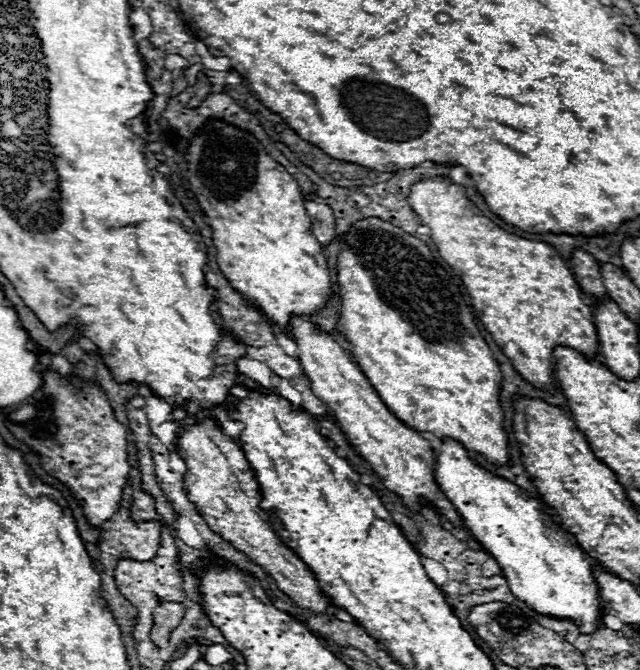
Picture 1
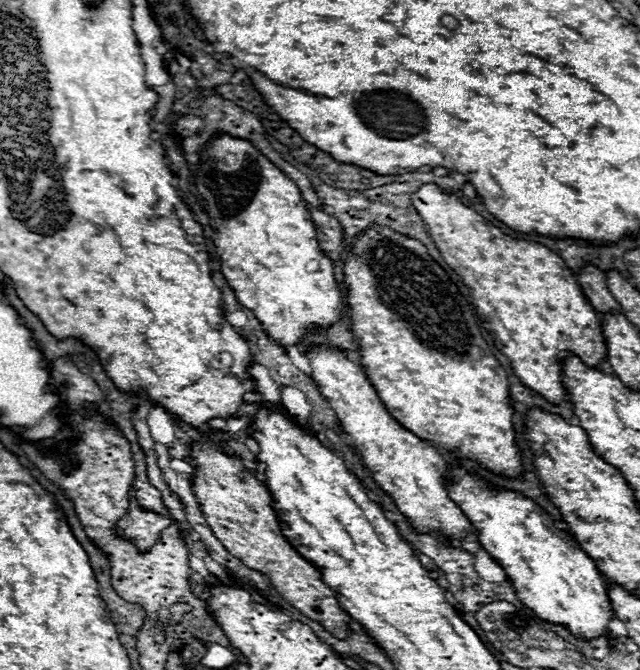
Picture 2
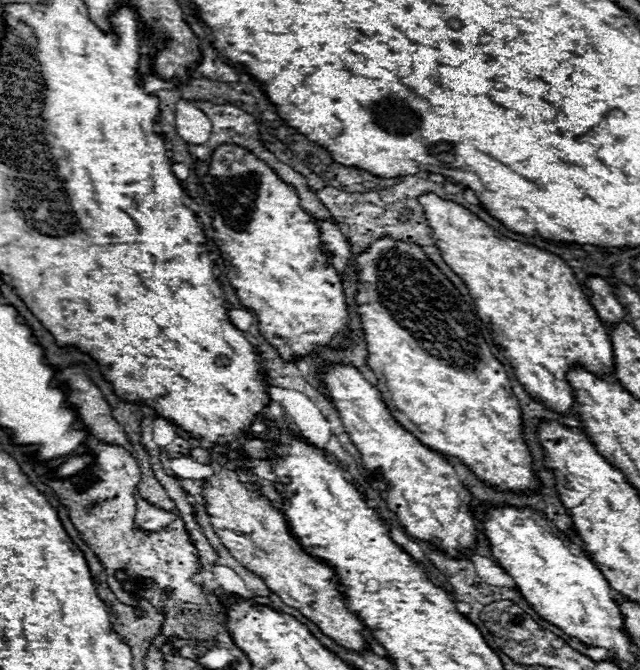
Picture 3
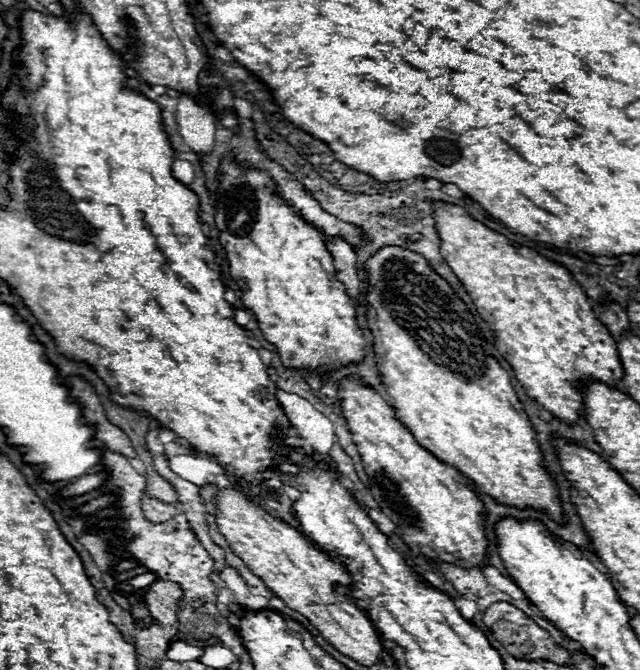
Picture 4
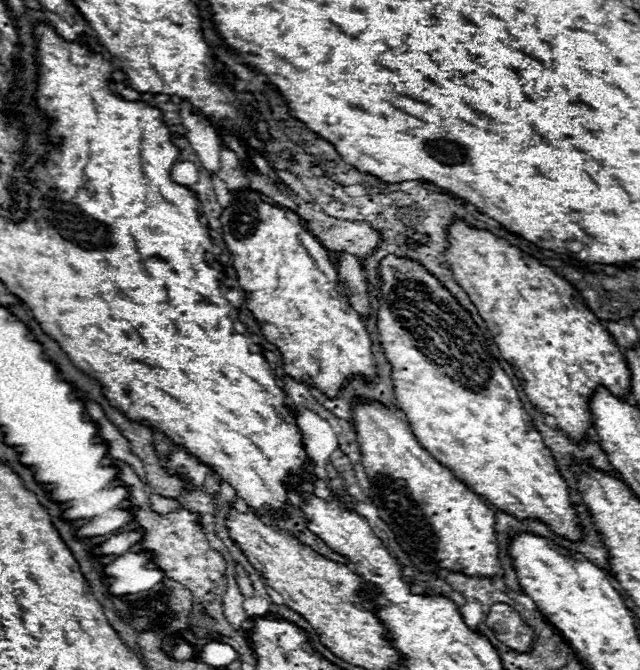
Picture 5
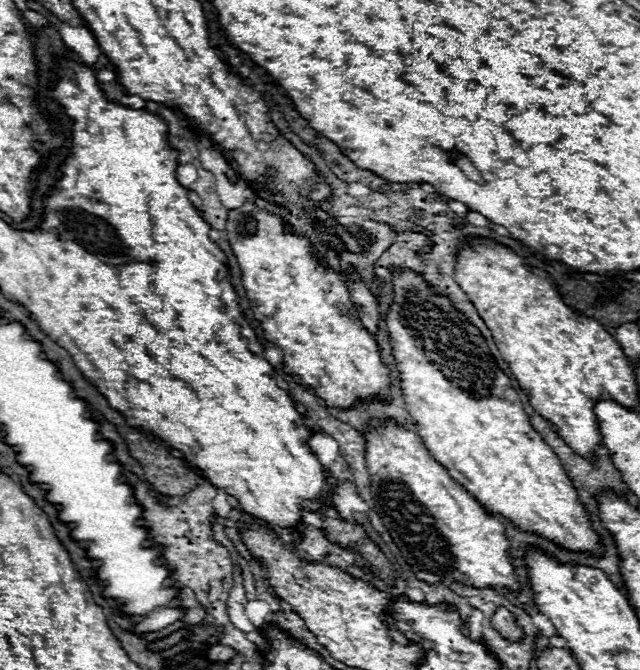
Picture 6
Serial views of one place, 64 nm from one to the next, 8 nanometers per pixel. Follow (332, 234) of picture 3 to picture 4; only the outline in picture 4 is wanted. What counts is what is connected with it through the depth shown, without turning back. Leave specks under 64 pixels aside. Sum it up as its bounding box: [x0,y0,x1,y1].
[326,238,362,300]

